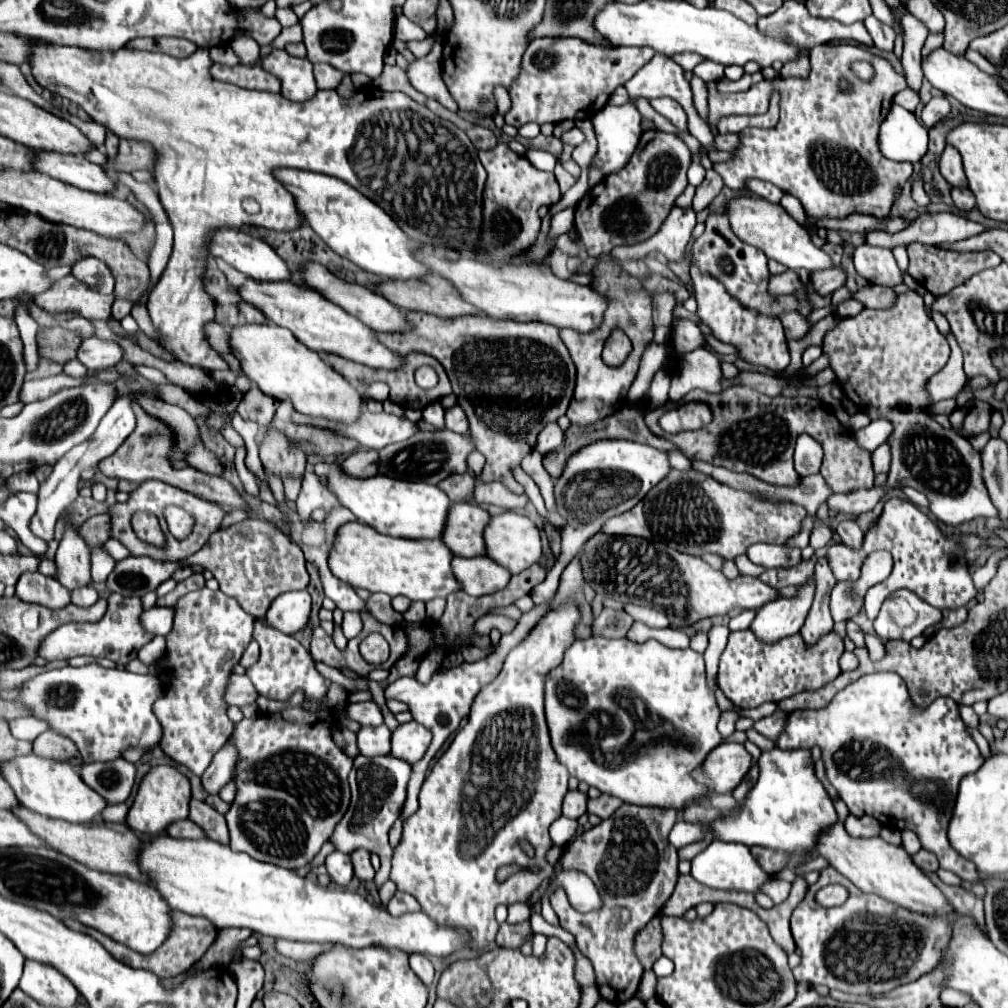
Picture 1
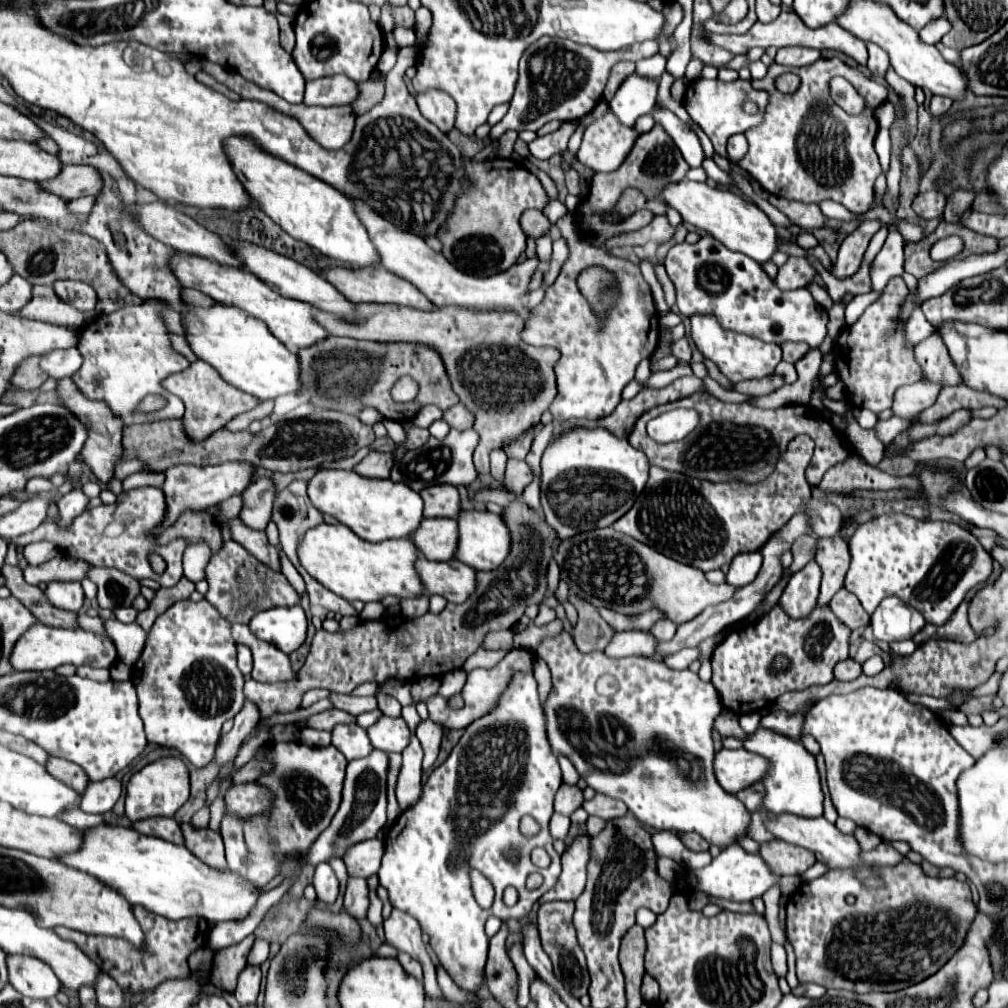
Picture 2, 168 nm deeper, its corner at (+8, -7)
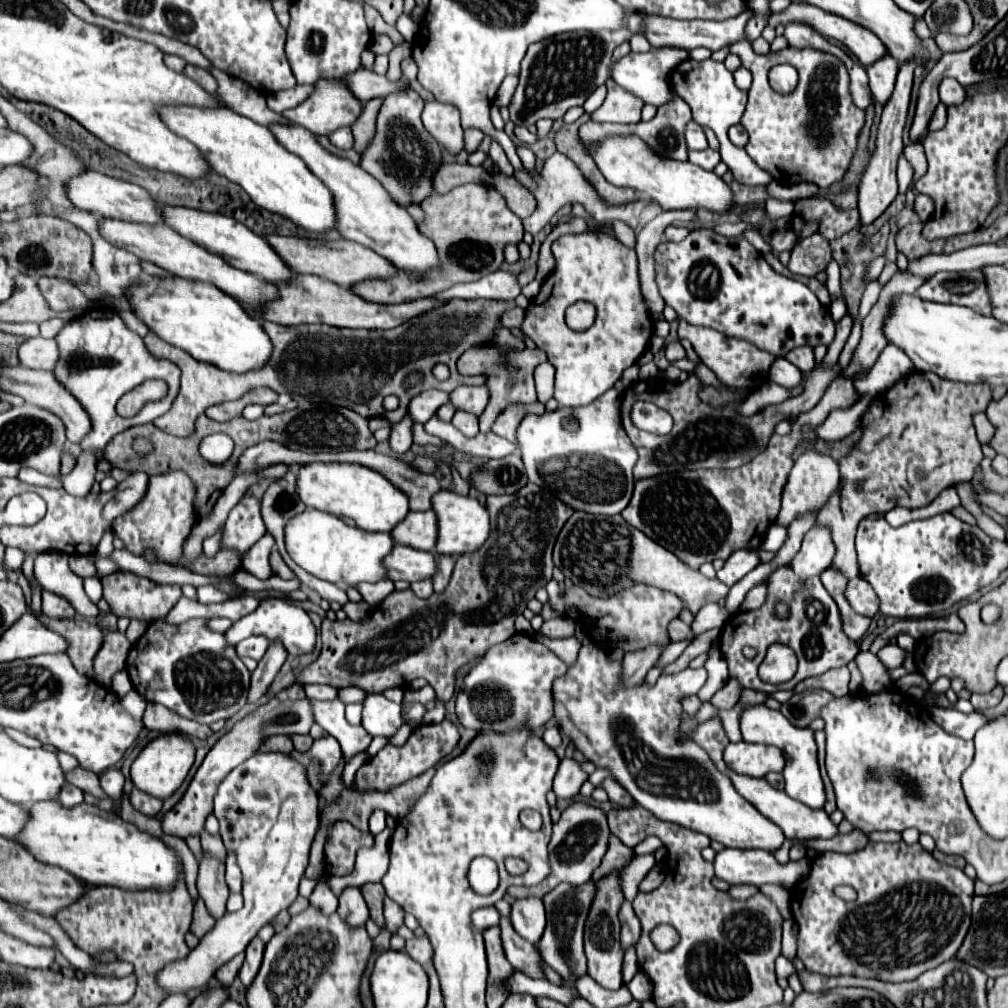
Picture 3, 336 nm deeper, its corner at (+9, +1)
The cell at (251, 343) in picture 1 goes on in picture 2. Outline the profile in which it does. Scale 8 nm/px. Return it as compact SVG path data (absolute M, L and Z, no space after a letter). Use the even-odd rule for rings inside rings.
M189 304L183 322L187 322L187 340L193 352L211 364L231 386L259 400L275 400L277 396L303 390L297 354L289 352L261 320L251 318L233 306L215 304L211 308L195 308Z

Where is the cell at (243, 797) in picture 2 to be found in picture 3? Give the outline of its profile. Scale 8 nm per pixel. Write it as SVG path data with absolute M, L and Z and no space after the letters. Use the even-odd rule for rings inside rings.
M258 752L256 756L248 758L244 764L236 766L220 784L218 794L214 798L214 816L220 822L220 838L236 856L236 862L242 870L242 896L244 896L244 908L238 912L226 912L216 926L200 940L200 944L188 954L186 960L168 964L158 974L160 986L168 994L188 992L190 988L204 986L214 972L232 960L236 954L244 952L250 940L258 934L262 926L266 926L278 912L286 910L298 896L298 882L304 876L304 870L308 866L308 852L310 844L314 840L314 834L318 830L318 792L310 786L306 766L292 758L292 754L284 752Z

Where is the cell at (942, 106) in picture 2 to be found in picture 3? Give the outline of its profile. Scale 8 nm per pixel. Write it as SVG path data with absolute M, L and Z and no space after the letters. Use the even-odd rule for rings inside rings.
M944 78L942 84L940 84L940 100L946 106L962 104L966 100L966 88L960 86L954 78Z

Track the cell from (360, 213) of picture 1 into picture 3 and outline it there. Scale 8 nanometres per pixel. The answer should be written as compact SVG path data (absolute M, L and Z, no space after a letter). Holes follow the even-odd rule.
M160 106L160 120L180 138L192 142L208 162L208 166L242 186L254 204L270 212L290 218L296 226L308 232L328 232L336 228L336 210L332 194L308 170L296 154L280 146L272 132L254 120L232 112L230 108L198 108L198 106Z

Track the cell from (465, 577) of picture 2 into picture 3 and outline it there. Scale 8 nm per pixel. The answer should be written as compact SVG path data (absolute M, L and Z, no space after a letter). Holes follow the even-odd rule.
M394 544L390 554L384 558L386 578L390 580L422 580L432 578L436 572L436 560L430 552L422 552L404 544Z

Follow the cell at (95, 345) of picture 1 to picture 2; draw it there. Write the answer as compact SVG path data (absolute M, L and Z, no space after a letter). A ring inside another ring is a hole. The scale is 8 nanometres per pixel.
M77 348L53 350L41 356L41 368L53 378L69 378L83 366L83 356Z

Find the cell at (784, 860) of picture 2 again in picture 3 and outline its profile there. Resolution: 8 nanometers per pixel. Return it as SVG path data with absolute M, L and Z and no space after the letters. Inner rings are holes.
M854 828L848 834L836 834L834 838L822 838L822 840L814 840L814 842L806 842L806 846L816 848L818 854L824 854L826 850L856 852L856 850L862 850L866 844L868 844L868 836L860 828Z

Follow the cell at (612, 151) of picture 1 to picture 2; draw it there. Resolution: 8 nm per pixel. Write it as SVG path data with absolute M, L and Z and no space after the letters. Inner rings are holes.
M631 74L609 102L609 108L623 126L633 126L639 116L653 112L655 96L657 82L647 82L647 78Z

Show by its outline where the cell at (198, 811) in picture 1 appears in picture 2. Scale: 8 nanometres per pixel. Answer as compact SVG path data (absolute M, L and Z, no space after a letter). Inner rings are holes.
M189 822L181 824L183 836L185 836L185 846L203 862L209 862L209 866L219 866L227 868L225 854L223 854L223 840L221 834L211 830L209 826L205 828L193 828Z

